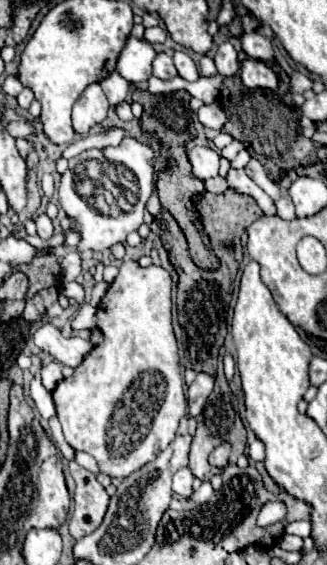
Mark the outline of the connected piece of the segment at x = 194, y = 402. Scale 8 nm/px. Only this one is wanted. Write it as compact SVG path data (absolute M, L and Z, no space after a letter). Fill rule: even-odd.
M198 373L194 383L190 385L188 391L188 417L198 417L198 413L202 411L208 395L212 393L214 387L214 377L208 373Z

